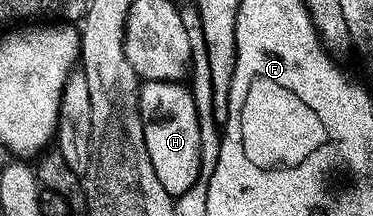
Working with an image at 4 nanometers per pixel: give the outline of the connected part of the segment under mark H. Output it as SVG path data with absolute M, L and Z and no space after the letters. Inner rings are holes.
M145 81L139 87L139 109L143 121L143 137L147 141L147 153L151 157L151 165L155 165L155 177L159 177L159 185L167 189L167 193L174 197L186 195L202 178L200 173L200 122L193 94L180 82L155 83Z

